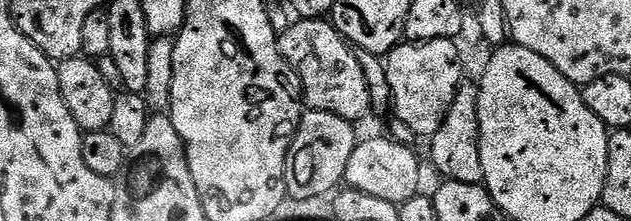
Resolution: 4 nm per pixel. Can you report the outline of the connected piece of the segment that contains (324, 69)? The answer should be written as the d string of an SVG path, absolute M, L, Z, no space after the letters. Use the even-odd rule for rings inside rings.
M298 18L284 32L278 34L279 53L291 65L291 69L301 82L301 97L304 106L310 111L335 113L335 117L343 117L348 123L356 124L365 114L370 114L371 97L367 89L367 77L363 77L363 69L359 61L355 61L354 48L337 32L336 26L328 18Z

